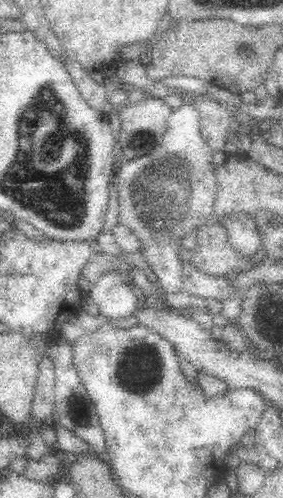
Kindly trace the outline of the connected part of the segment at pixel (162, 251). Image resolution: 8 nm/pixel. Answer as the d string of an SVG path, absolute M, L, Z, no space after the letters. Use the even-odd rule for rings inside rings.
M186 100L180 107L172 108L161 143L151 153L117 163L115 184L119 224L148 245L143 254L153 266L152 271L164 291L181 288L183 263L179 258L180 249L174 245L175 240L177 242L179 237L189 235L197 225L215 221L212 213L212 202L215 201L212 153L199 135L197 112Z

